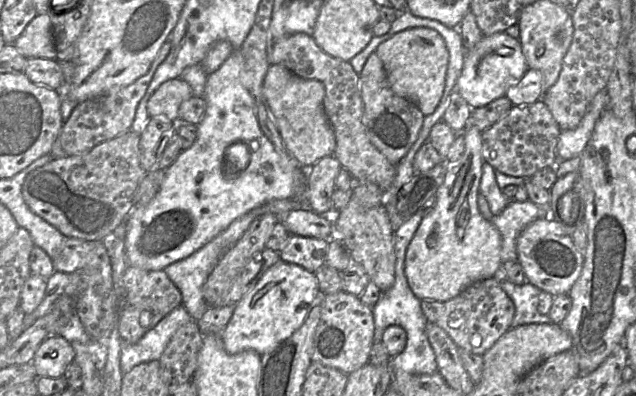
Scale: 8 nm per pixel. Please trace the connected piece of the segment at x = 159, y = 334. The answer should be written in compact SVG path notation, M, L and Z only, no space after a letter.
M183 305L176 307L136 343L121 341L120 368L122 374L138 364L159 360L174 333L191 320Z

